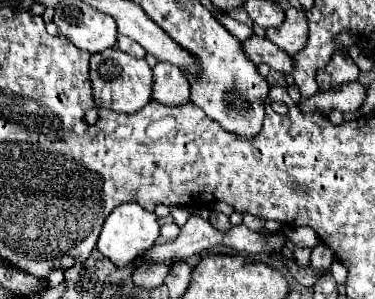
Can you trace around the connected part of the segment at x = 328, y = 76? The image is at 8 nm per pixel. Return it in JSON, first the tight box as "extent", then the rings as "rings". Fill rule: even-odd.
{"extent":[317,55,359,89],"rings":[[[333,55],[329,65],[317,73],[317,85],[319,89],[329,89],[356,81],[359,77],[359,69],[355,61],[349,55]]]}

